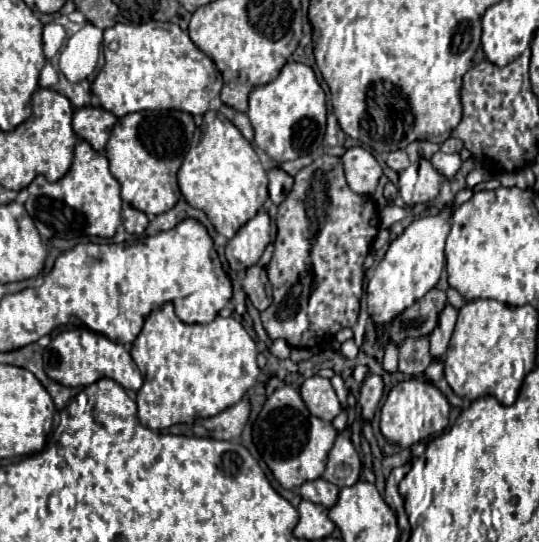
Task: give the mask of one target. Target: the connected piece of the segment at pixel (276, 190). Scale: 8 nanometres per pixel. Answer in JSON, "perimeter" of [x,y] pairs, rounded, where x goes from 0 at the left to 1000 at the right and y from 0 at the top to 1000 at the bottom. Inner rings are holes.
{"perimeter":[[[501,312],[497,334],[501,334],[501,338],[497,338],[501,367],[505,367],[508,378],[519,378],[519,375],[531,367],[531,360],[538,356],[545,330],[542,330],[538,323],[531,323],[527,315],[519,315],[519,312]]]}

